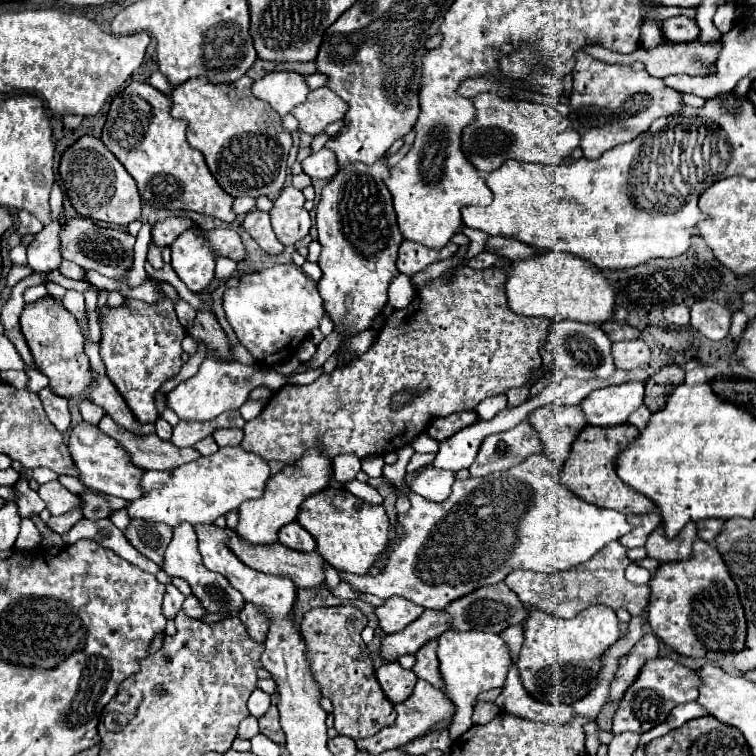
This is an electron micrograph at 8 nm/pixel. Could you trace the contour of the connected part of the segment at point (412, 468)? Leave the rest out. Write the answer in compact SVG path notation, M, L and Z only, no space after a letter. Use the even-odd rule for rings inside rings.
M414 453L412 459L410 459L410 463L408 463L408 467L406 467L406 473L416 473L418 469L432 465L432 461L434 461L434 455L432 453L426 453L426 455Z

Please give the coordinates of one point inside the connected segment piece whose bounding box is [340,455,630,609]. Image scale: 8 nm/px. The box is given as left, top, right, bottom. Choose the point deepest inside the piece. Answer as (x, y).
(522, 518)

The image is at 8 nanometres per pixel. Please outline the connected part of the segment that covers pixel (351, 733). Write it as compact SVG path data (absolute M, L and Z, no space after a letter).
M354 605L310 609L302 619L302 633L308 645L314 677L320 681L324 697L334 705L334 727L350 739L364 739L396 721L394 705L386 699L370 659L370 651L360 633L368 625L366 615Z

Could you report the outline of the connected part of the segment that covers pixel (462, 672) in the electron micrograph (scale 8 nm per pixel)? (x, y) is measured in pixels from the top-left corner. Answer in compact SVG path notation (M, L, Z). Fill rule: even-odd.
M446 631L438 639L438 659L440 673L446 683L446 695L456 705L452 723L448 729L449 737L454 742L460 735L472 727L471 716L476 695L496 687L504 687L508 669L512 665L512 655L504 639L496 633L484 631Z

